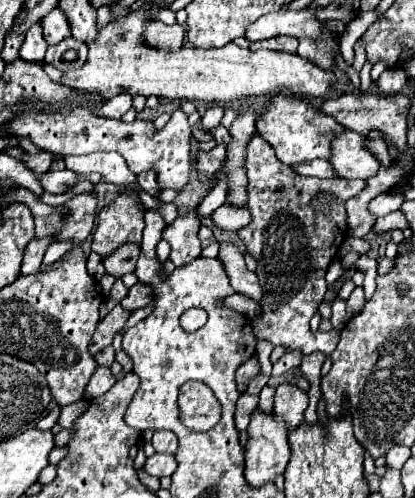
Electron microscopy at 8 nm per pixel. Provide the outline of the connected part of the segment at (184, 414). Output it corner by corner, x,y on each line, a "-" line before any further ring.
188,381
180,387
178,407
181,422
190,431
208,431
220,419
218,399
202,381

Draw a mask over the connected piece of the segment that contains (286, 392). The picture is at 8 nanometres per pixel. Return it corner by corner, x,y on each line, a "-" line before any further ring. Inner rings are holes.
282,383
276,387
274,413
282,413
284,421
290,427
298,427
302,423
306,407
308,407
308,395
300,387
292,383

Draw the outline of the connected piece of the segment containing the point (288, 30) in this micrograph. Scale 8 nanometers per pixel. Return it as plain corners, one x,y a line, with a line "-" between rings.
306,7
300,11
292,11
292,9
282,9
276,13
268,13
262,15
258,21
254,21
254,25
250,25
250,29
246,29
246,39
250,41
262,41
262,39
272,39
278,35
290,35
296,37
300,41
300,57
316,63
322,69
332,69
336,65
336,53
340,47
340,37
338,35
334,39
334,33
328,27
328,21
320,21
316,17
316,13
324,9
324,7

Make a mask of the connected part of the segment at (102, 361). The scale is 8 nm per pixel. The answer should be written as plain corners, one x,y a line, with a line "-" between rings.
108,345
108,347
104,347
100,353
96,353
96,363
98,365
102,365
102,367
110,367
112,363
114,363
114,349
112,349
112,345

